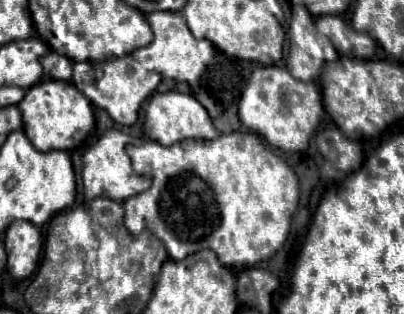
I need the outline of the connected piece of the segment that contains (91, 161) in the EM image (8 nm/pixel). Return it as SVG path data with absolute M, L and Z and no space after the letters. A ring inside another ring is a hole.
M108 128L96 144L92 144L84 156L82 156L82 180L84 180L84 198L94 200L96 196L108 196L112 200L124 202L126 198L140 194L150 188L152 178L150 176L140 176L134 172L130 156L126 154L126 144L134 142L134 138L122 130Z

